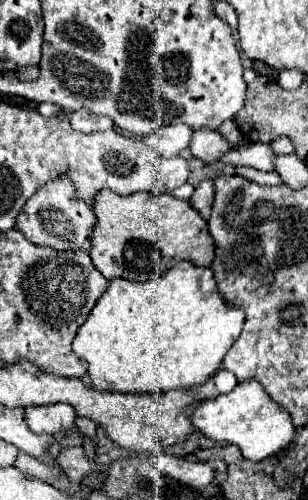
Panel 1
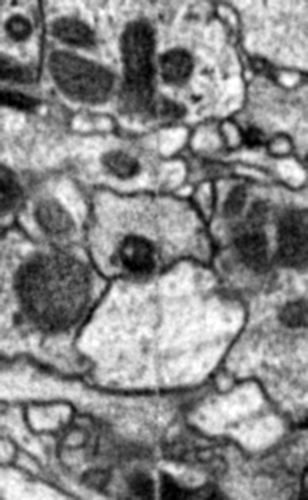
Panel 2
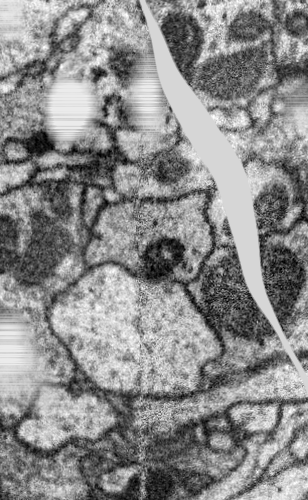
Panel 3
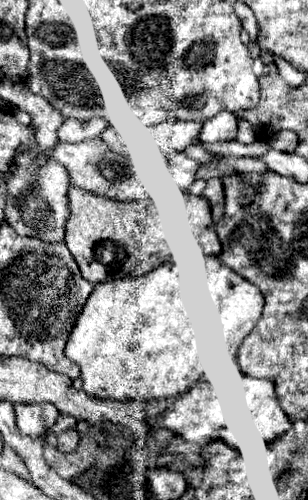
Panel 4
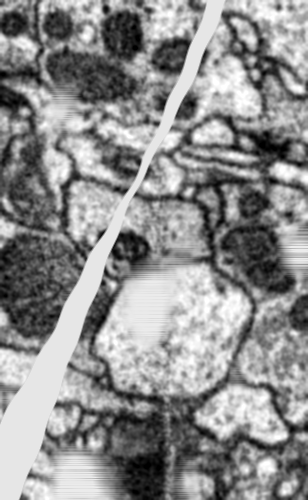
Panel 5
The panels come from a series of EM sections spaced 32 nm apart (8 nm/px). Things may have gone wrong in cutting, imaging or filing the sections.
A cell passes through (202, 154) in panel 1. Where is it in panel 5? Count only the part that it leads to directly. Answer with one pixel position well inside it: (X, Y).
(217, 133)

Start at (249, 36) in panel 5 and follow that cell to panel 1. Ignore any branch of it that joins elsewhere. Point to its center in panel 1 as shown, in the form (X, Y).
(225, 11)

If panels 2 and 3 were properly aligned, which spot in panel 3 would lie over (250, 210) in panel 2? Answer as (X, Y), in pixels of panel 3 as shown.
(45, 215)

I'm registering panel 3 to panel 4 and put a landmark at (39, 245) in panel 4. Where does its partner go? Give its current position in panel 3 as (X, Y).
(267, 237)

